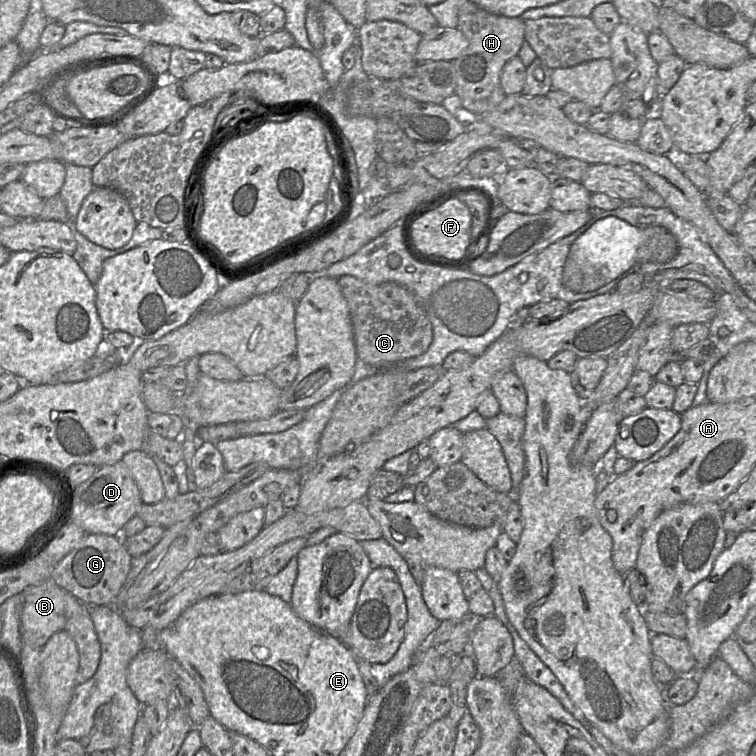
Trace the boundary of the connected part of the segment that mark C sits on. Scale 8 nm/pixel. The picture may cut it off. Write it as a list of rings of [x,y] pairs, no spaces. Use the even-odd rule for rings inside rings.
[[[351,275],[338,279],[347,301],[354,331],[357,357],[385,369],[425,353],[433,340],[429,317],[415,294],[396,282],[370,284]]]

